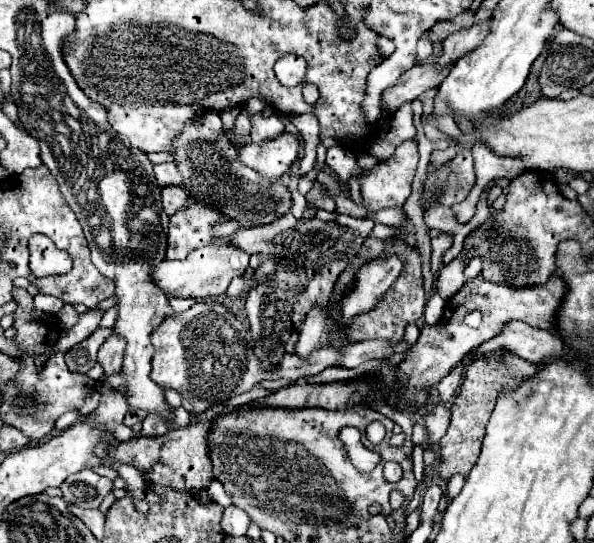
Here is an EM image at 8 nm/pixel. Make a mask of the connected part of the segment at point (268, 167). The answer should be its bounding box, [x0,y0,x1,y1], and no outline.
[240,132,298,180]

